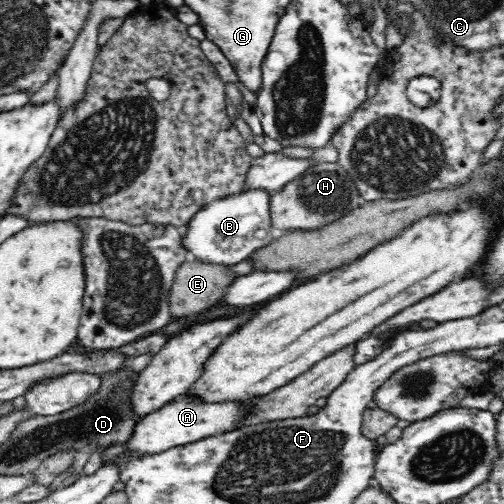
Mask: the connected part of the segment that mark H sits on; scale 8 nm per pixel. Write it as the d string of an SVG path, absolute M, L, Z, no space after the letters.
M337 162L318 163L269 196L270 226L278 230L313 231L336 222L358 206L362 206L362 197L346 171Z

